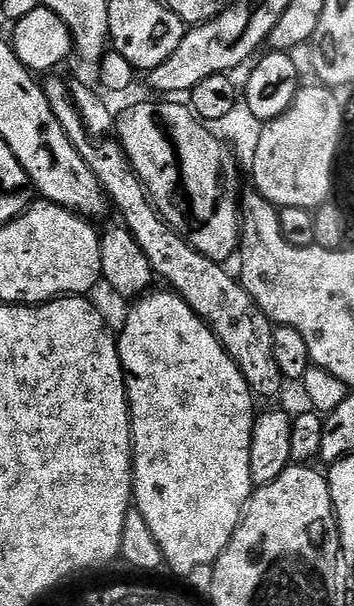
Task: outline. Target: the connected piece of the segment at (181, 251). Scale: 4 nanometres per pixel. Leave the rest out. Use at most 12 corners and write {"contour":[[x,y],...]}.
{"contour":[[63,79],[41,86],[152,271],[211,328],[260,400],[285,386],[273,324],[238,278],[164,223]]}

